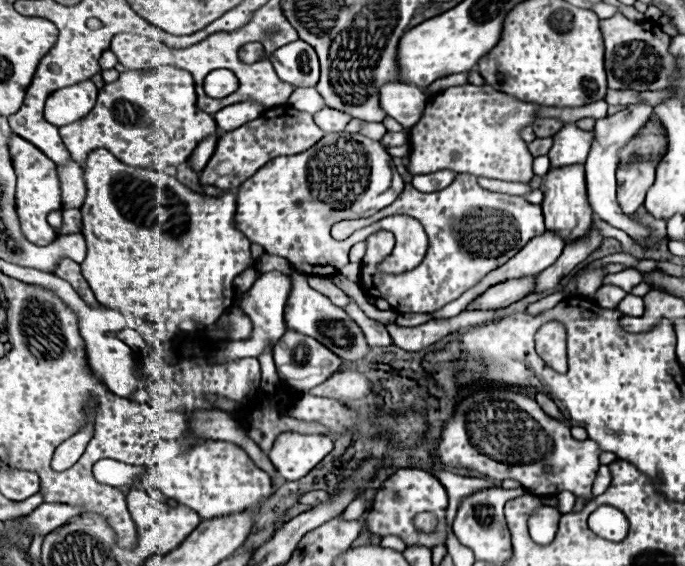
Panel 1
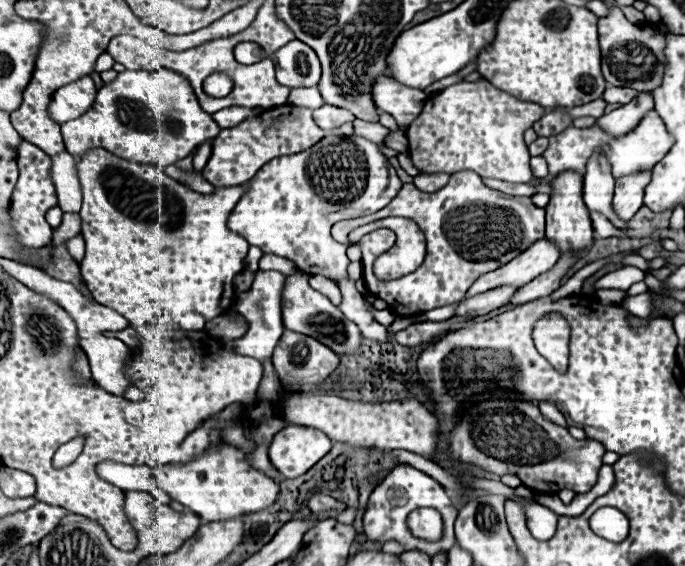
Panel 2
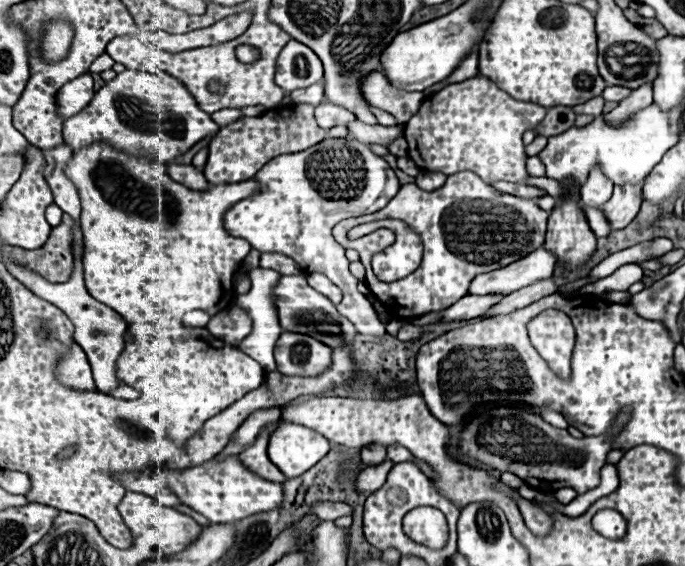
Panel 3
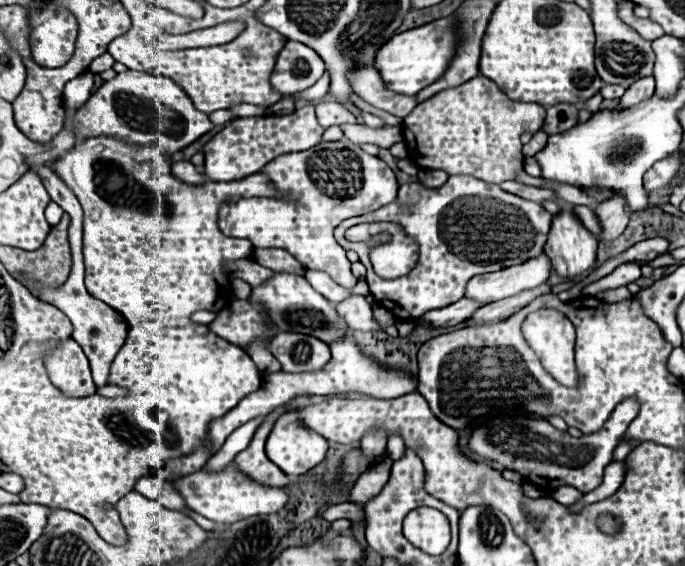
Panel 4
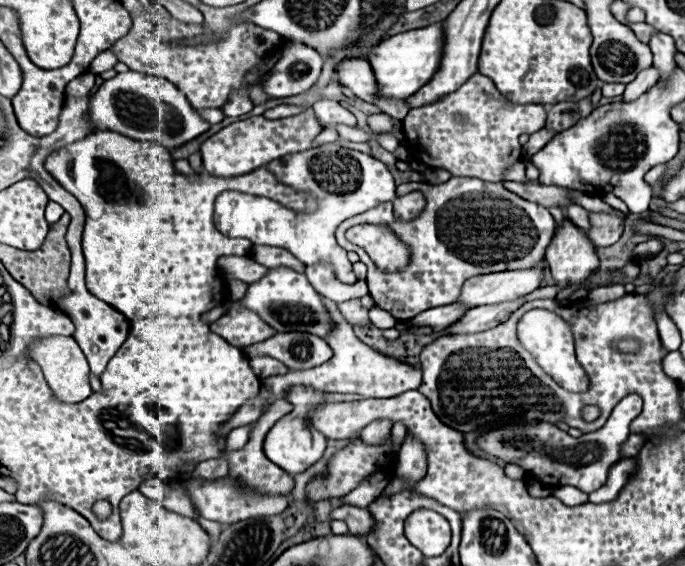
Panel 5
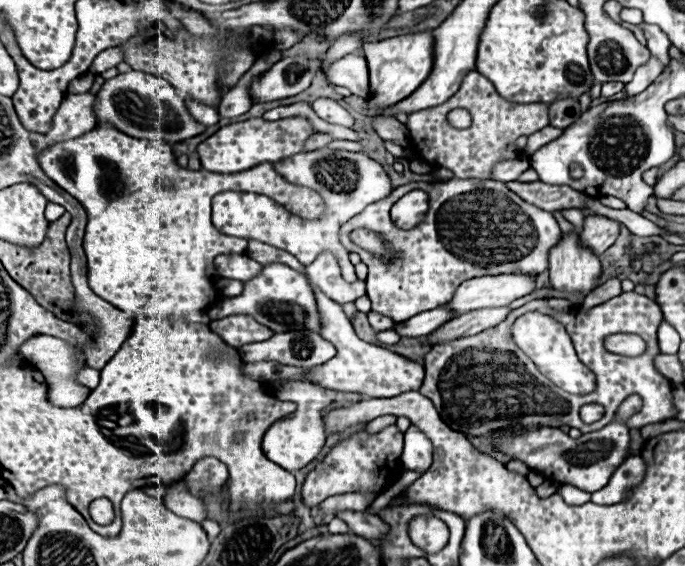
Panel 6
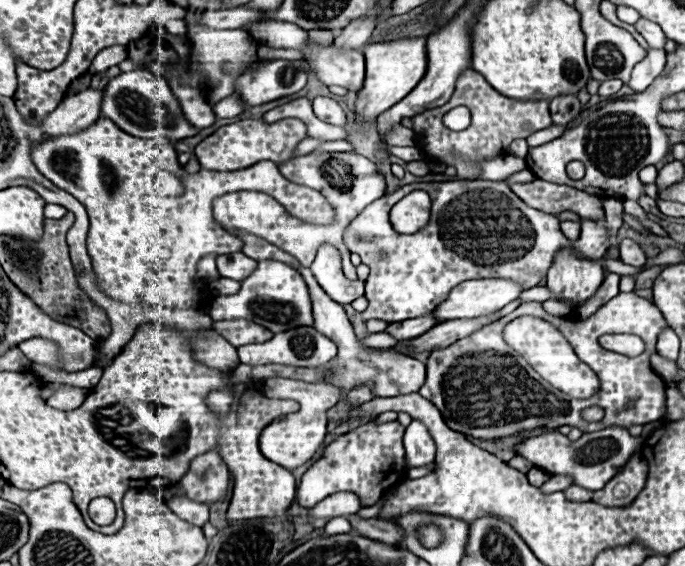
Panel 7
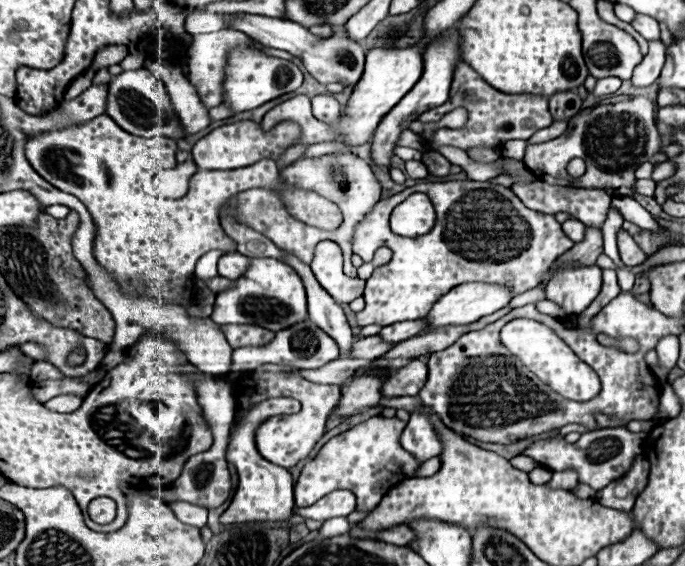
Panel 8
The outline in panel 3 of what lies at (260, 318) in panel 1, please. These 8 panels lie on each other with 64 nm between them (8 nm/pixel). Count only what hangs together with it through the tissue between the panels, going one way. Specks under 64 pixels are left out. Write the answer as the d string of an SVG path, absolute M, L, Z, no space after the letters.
M248 268L246 270L246 274L248 274L248 278L250 278L251 288L248 294L240 295L236 298L236 303L244 310L248 310L250 312L250 316L254 318L252 322L254 322L254 330L252 330L252 336L246 336L246 340L238 346L244 354L248 354L248 356L252 356L266 372L274 372L276 370L276 362L274 362L274 354L272 354L272 350L274 350L274 342L278 340L278 336L282 334L282 330L280 330L280 324L278 324L278 320L276 320L276 306L274 306L274 302L272 302L272 298L270 298L270 290L274 288L274 284L276 284L276 280L280 278L280 274L278 272L274 272L274 270L268 270L268 268Z

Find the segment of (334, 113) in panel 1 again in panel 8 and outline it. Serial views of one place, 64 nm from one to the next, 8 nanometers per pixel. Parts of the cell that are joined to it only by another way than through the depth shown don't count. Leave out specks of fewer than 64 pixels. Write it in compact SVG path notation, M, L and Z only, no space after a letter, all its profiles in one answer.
M318 94L312 98L312 110L314 110L314 116L322 122L336 122L340 118L340 104L334 96L330 94Z

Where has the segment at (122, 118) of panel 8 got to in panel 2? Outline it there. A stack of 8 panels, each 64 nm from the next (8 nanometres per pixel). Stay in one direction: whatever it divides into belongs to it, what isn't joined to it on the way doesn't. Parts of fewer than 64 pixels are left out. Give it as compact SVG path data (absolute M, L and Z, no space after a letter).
M160 68L158 72L120 72L116 80L98 90L90 110L62 124L66 150L74 158L98 146L130 162L162 168L186 158L198 144L218 136L218 132L218 124L200 108L188 80L168 68Z

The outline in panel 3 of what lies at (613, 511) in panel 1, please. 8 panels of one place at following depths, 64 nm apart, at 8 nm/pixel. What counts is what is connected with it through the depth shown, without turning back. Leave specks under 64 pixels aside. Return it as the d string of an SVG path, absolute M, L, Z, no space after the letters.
M610 509L598 511L592 518L592 526L596 528L596 532L600 532L602 536L612 538L612 540L622 538L624 532L626 532L623 516L619 512Z

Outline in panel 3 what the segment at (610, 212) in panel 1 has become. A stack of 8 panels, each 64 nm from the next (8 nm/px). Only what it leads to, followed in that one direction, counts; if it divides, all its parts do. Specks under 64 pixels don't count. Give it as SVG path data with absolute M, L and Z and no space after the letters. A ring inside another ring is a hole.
M646 82L640 88L632 90L632 94L628 98L624 98L612 112L608 112L604 118L610 124L620 124L624 122L628 116L632 116L634 112L638 112L640 108L646 108L648 104L652 104L652 84ZM600 170L592 172L588 178L588 184L584 184L580 188L580 196L582 202L590 208L600 208L604 202L610 200L612 196L612 184L608 184L608 180L604 180L604 174Z

